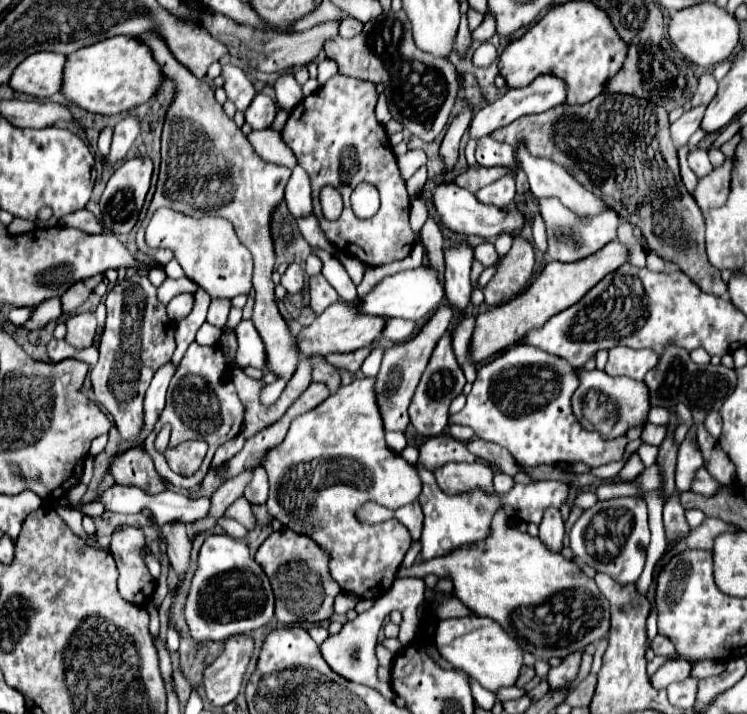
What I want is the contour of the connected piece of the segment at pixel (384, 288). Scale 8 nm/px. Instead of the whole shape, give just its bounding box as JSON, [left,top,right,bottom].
[358,266,442,320]

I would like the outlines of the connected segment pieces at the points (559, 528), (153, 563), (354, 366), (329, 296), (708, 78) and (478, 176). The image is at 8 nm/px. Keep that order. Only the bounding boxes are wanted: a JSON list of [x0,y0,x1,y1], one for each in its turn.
[[540,510,564,552],[144,547,161,580],[324,346,372,374],[310,274,340,314],[692,72,718,106],[456,166,504,194]]

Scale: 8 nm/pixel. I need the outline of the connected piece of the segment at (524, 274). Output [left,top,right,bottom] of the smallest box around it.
[482,236,534,306]

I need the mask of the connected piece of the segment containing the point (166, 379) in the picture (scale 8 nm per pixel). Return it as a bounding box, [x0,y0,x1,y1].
[144,362,176,438]

